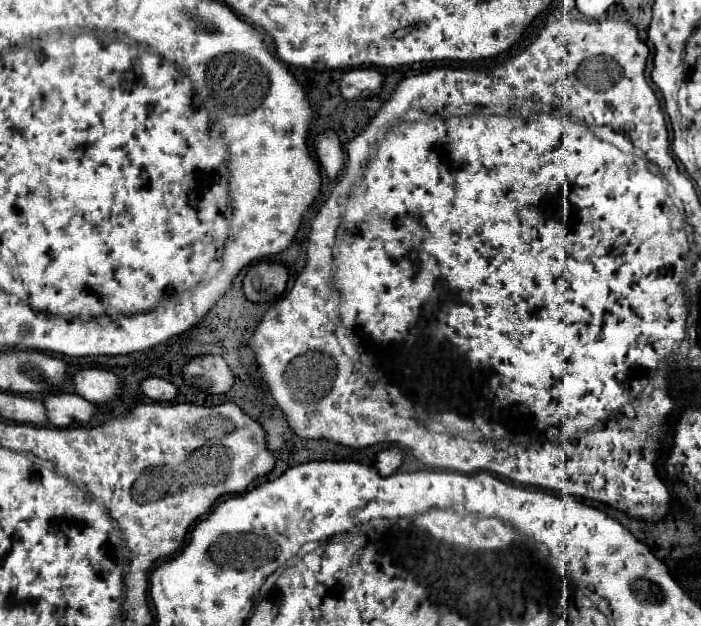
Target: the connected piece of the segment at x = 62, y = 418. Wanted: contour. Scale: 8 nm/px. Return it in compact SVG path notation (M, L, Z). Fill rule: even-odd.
M68 392L48 394L44 396L42 404L46 408L48 422L58 428L66 428L72 424L86 424L96 414L94 404L90 404L78 394L68 394Z

